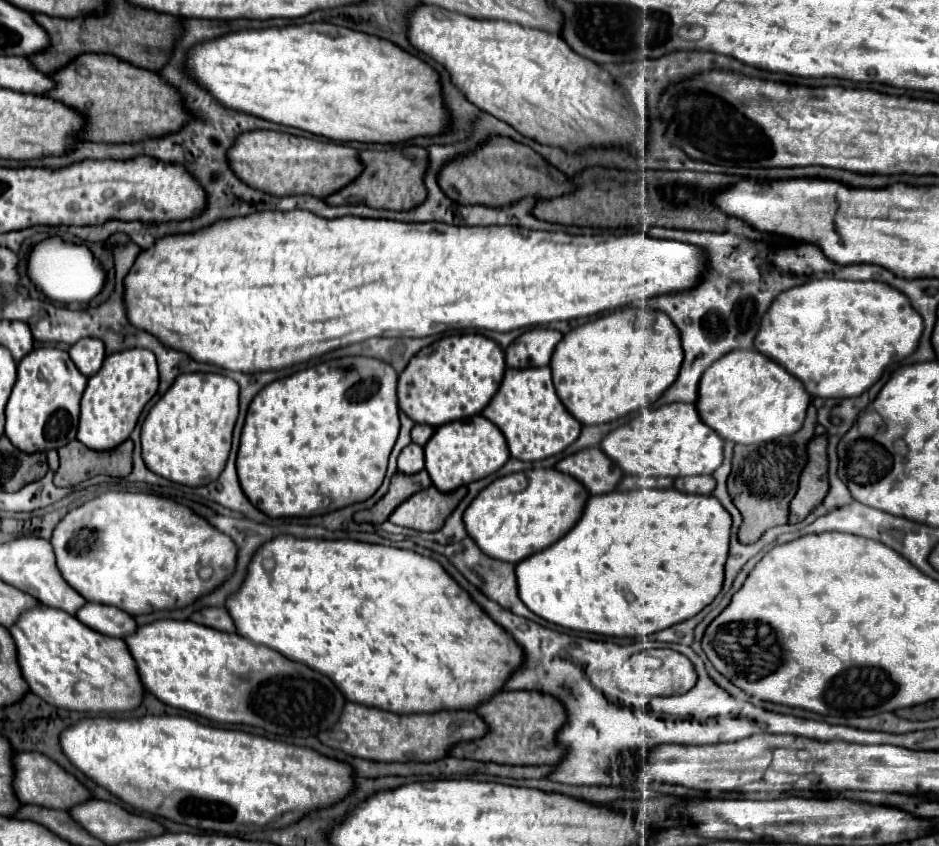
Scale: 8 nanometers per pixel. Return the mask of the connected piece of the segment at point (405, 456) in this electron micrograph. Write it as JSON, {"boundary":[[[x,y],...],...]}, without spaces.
{"boundary":[[[410,443],[398,455],[398,471],[406,475],[414,475],[416,471],[424,469],[424,449],[416,443]]]}

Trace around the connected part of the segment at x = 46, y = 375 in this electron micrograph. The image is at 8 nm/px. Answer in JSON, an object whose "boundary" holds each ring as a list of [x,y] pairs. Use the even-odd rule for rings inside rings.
{"boundary":[[[40,347],[18,363],[18,379],[6,405],[6,435],[24,453],[50,451],[76,437],[80,397],[86,377],[76,369],[70,355],[58,347]]]}

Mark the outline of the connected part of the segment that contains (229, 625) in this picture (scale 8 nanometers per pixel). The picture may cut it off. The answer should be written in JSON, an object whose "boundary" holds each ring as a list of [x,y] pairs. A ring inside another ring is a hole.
{"boundary":[[[204,607],[202,611],[194,611],[190,615],[190,621],[218,629],[218,631],[228,631],[234,633],[234,623],[224,607]]]}

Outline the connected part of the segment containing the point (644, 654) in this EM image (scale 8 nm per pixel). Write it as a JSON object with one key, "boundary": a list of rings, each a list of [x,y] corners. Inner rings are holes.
{"boundary":[[[646,649],[632,657],[628,657],[622,665],[618,665],[612,673],[612,681],[616,687],[628,693],[640,693],[640,695],[682,695],[696,683],[696,673],[692,663],[672,651],[672,649]]]}

